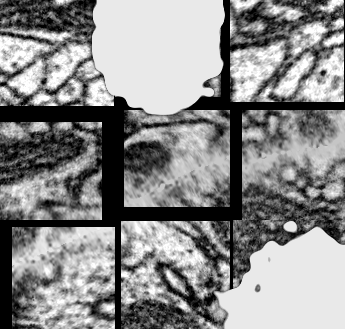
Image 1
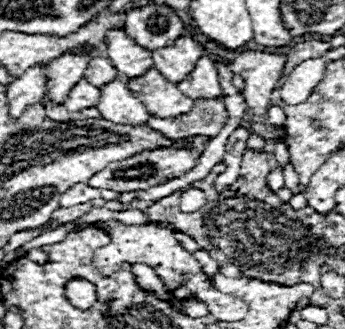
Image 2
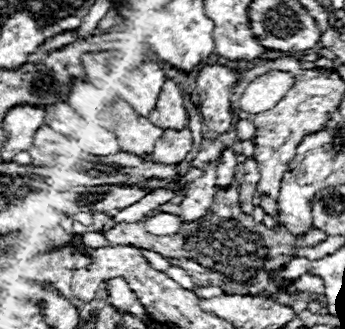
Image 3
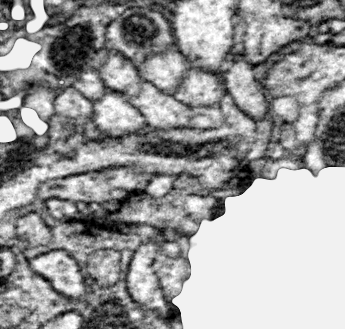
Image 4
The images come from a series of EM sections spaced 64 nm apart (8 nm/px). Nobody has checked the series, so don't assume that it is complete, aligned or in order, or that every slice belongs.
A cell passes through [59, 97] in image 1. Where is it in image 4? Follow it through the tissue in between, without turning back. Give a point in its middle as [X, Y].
[66, 130]

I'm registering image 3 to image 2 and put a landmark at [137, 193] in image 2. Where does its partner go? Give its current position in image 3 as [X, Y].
[103, 216]

